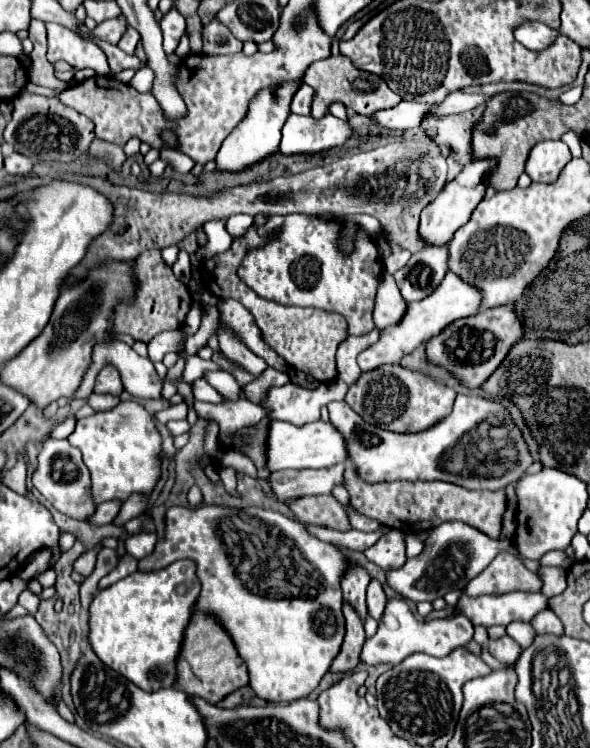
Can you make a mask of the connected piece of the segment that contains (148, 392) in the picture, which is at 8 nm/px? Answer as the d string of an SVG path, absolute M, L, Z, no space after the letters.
M110 330L106 332L104 342L94 344L94 348L92 348L92 364L88 366L88 372L84 374L84 380L82 380L80 388L76 390L74 398L82 398L82 400L86 400L86 398L90 396L90 392L92 392L92 386L94 386L94 378L96 378L96 374L100 372L100 368L104 368L104 366L108 366L108 364L110 364L110 366L116 366L116 370L118 370L120 376L122 376L124 390L130 392L132 396L138 396L138 398L160 398L162 378L156 374L154 364L152 364L148 358L138 356L138 354L128 346L128 344L116 340L116 338L112 336Z

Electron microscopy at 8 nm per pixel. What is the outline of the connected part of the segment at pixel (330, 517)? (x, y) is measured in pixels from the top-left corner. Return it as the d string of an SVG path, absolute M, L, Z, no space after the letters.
M332 494L302 496L290 502L288 508L302 524L344 524L344 530L352 528L346 508Z

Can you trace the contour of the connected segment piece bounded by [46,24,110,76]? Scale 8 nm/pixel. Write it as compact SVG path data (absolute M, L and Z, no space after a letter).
M46 24L48 28L48 60L66 60L76 70L80 68L92 68L96 74L108 76L110 66L106 62L104 52L88 42L82 40L72 30L64 28L62 24Z

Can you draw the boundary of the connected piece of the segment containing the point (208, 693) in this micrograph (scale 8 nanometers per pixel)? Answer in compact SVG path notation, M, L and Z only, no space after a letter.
M194 612L186 630L180 656L176 660L176 688L184 690L188 696L204 698L210 704L218 704L224 696L248 684L248 672L228 634L216 620L206 614Z

